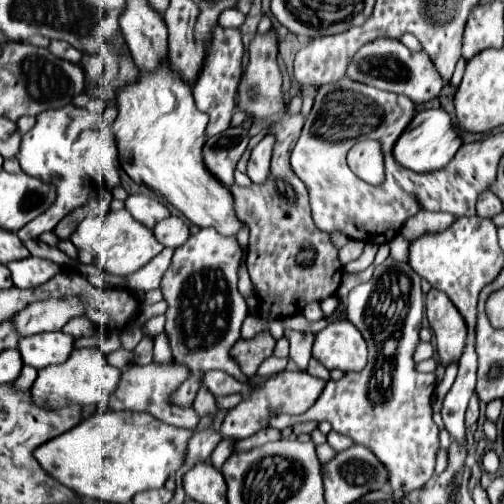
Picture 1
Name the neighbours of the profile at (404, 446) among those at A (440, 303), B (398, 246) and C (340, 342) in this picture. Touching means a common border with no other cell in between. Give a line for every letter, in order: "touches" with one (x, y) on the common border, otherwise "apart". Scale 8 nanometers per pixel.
A: touches (425, 304)
B: touches (397, 260)
C: touches (365, 345)

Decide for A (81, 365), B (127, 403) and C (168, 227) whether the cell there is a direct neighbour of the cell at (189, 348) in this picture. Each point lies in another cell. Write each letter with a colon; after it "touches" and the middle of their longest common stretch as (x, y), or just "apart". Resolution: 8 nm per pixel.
A: apart
B: touches (180, 384)
C: touches (182, 244)

